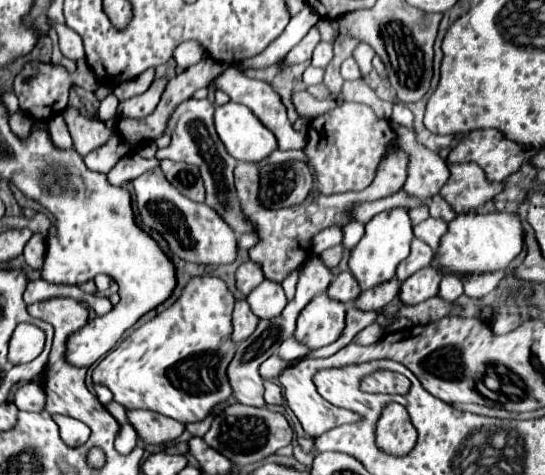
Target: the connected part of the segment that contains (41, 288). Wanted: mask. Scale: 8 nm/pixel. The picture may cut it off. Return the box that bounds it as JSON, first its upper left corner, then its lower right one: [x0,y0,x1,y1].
[24,279,86,305]

